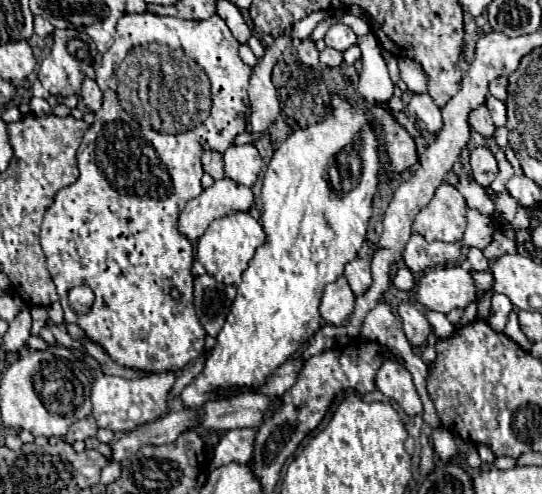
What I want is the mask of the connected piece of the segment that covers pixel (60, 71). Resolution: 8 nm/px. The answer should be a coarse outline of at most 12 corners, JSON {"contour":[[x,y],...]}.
{"contour":[[54,30],[38,70],[54,96],[80,92],[96,44],[86,32]]}

